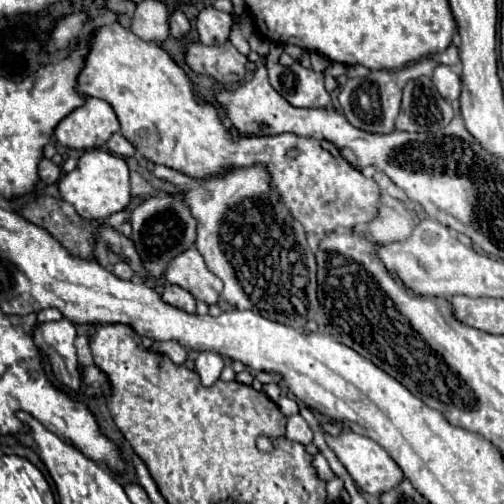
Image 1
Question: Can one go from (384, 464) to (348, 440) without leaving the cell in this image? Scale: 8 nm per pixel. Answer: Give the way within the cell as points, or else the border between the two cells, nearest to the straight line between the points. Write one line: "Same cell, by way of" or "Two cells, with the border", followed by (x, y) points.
Same cell, by way of (378, 461), (360, 450)

